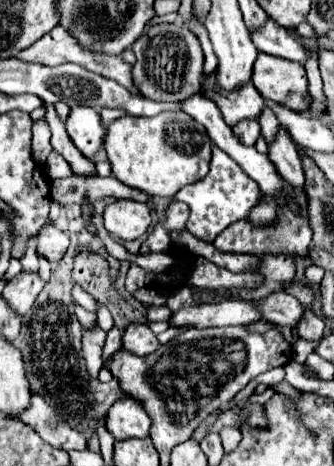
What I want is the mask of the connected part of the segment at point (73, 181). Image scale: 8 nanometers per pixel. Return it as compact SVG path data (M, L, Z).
M70 175L66 179L52 181L52 199L58 203L84 203L84 199L102 199L102 197L116 197L116 199L134 199L134 201L148 201L148 195L120 183L116 177L100 177L94 179Z

